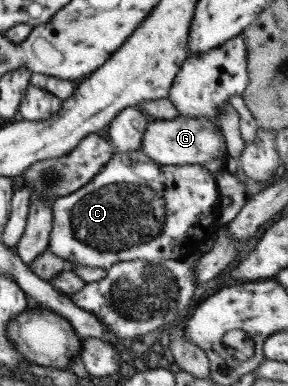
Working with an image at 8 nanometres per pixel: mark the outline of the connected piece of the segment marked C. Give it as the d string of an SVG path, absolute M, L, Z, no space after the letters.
M140 147L114 153L90 182L50 202L52 220L47 250L69 266L86 266L104 271L112 264L123 261L156 263L181 260L198 252L202 244L217 236L220 199L213 174L202 165L162 166L151 161Z

